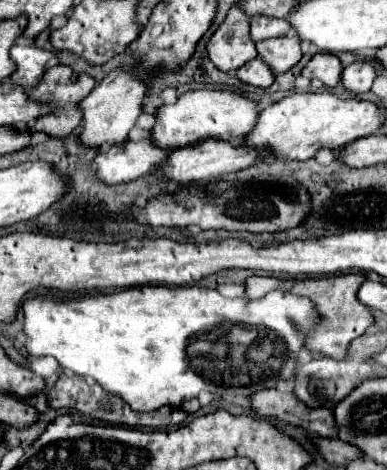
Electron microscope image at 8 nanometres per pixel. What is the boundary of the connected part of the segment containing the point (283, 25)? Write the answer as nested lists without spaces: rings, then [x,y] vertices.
[[[252,17],[250,19],[252,41],[284,37],[288,33],[290,33],[290,25],[286,19],[274,19],[274,17]]]

